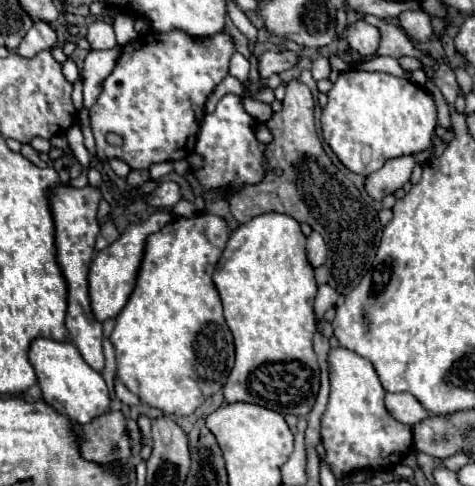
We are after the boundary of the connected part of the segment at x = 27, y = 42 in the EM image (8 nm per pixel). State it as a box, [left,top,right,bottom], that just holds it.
[17,22,57,58]

